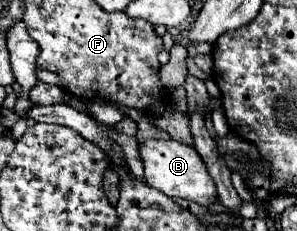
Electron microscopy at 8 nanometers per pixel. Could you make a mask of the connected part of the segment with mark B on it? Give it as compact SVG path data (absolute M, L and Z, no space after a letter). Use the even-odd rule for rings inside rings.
M145 140L139 144L139 156L145 168L145 180L149 186L165 192L169 198L185 198L195 200L203 206L209 206L215 202L215 182L209 176L201 156L193 146L185 146L177 140Z

